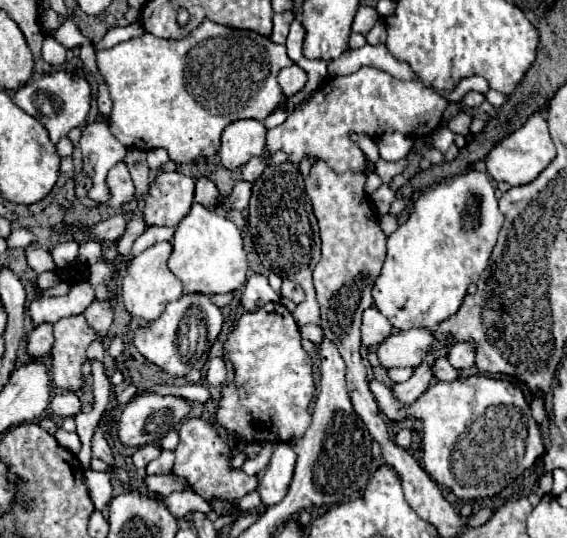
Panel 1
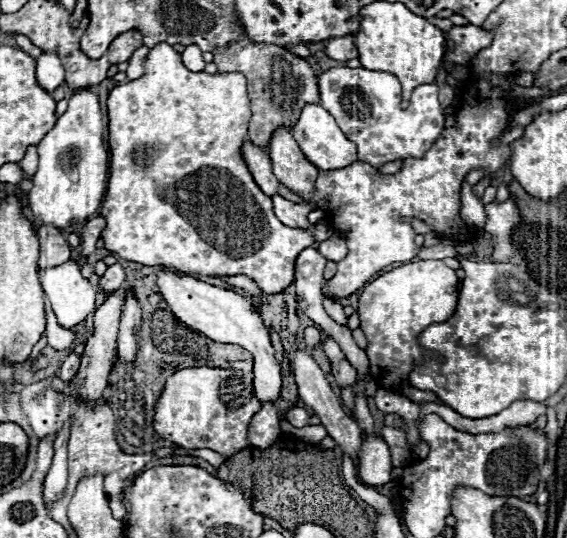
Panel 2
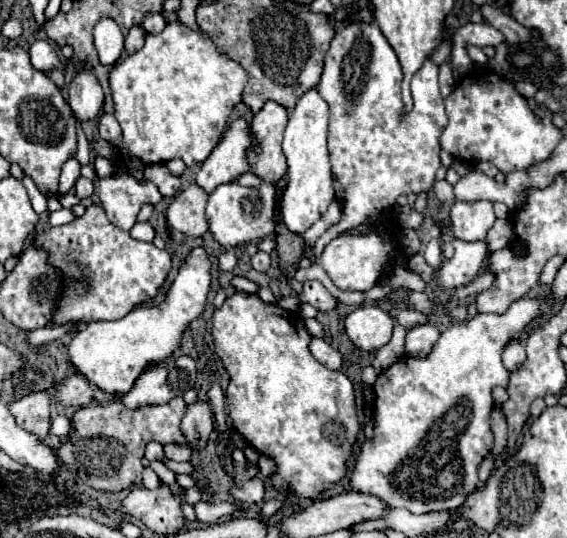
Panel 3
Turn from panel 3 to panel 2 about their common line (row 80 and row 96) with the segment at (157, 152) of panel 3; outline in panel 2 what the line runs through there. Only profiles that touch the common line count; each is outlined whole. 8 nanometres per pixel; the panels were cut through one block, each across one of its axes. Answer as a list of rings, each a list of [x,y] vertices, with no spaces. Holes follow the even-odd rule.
[[[156,44],[146,60],[146,72],[142,78],[132,80],[124,86],[116,86],[108,98],[108,128],[110,128],[110,180],[104,202],[100,204],[100,216],[106,218],[106,228],[102,230],[104,248],[118,254],[124,260],[138,262],[142,266],[164,266],[176,274],[196,276],[196,278],[222,278],[222,276],[248,276],[254,280],[264,294],[282,294],[294,282],[294,262],[302,248],[308,248],[316,242],[310,230],[290,228],[282,224],[272,212],[272,200],[266,196],[252,180],[242,156],[240,148],[248,134],[250,122],[250,100],[246,94],[246,76],[240,72],[226,74],[206,74],[206,72],[190,72],[182,64],[182,56],[169,44]]]

